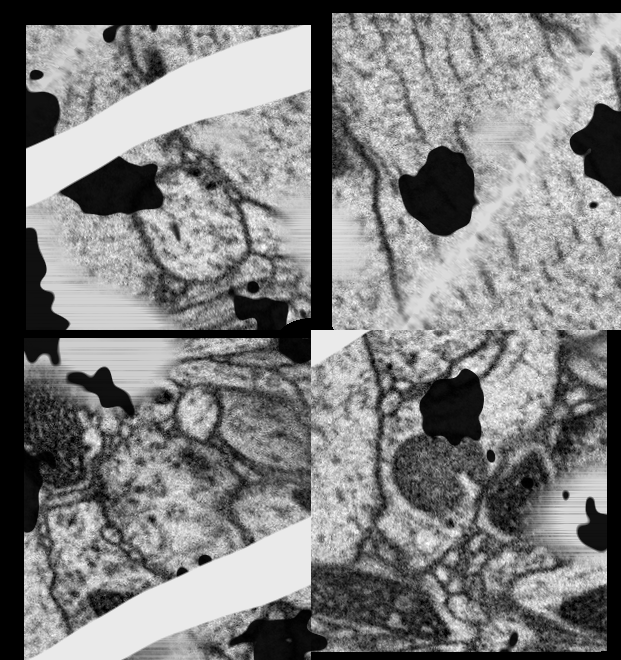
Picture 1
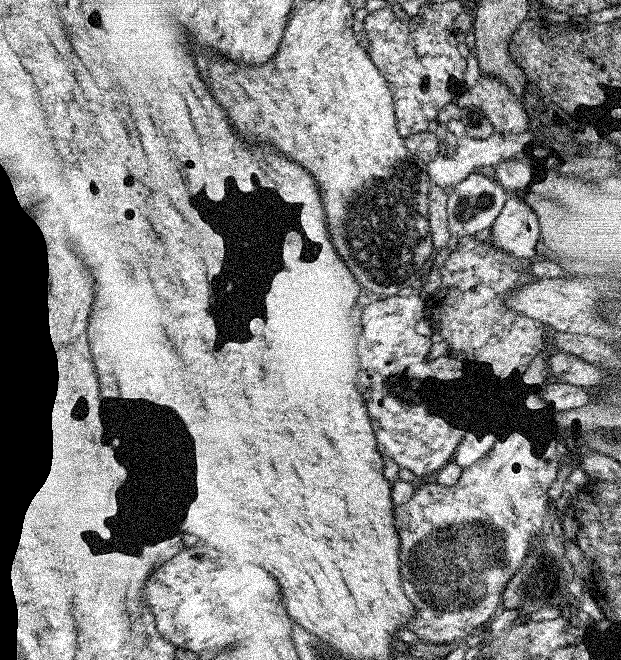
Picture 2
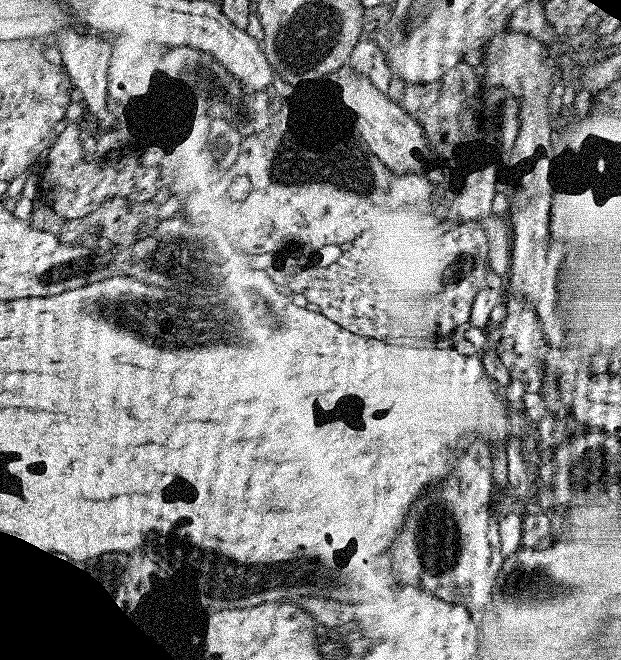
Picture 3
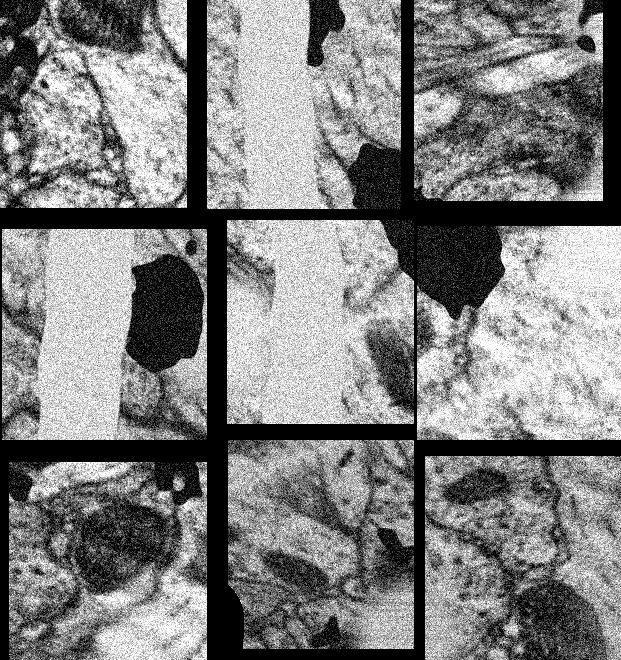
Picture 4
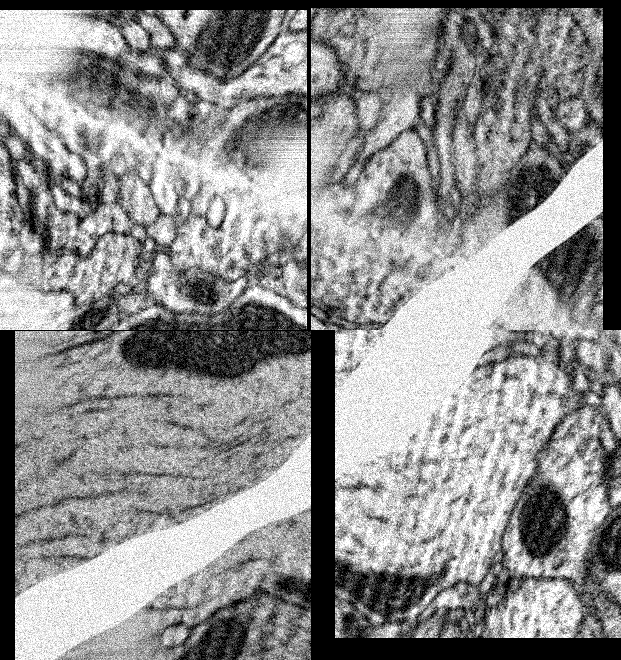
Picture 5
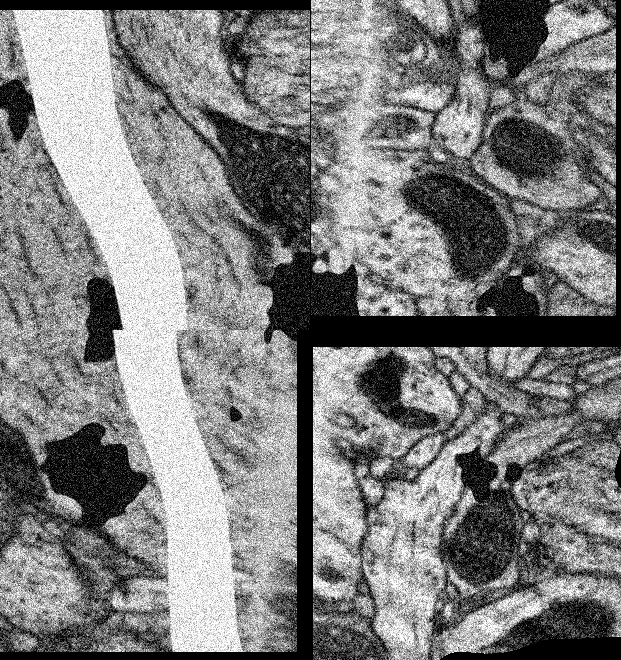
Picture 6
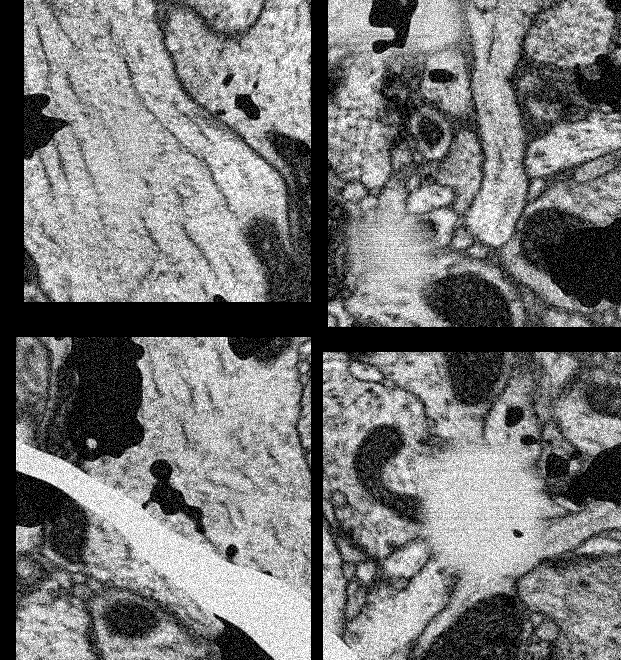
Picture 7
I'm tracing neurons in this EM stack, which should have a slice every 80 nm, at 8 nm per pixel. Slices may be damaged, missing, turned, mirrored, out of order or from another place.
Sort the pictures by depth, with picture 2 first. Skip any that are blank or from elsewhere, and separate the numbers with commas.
2, 1, 4, 6, 7, 3, 5

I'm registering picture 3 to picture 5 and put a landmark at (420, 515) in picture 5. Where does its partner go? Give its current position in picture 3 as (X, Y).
(286, 497)

